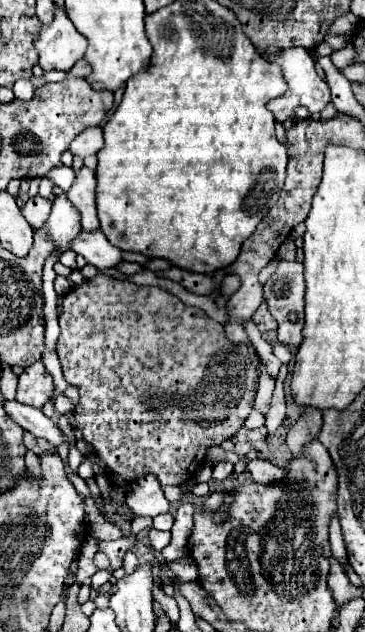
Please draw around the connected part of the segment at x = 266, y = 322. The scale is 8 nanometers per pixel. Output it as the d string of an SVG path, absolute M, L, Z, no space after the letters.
M265 303L255 311L253 321L255 321L255 325L259 327L261 333L267 333L267 331L275 331L277 329L277 321L271 317L271 313L267 311L267 305Z

